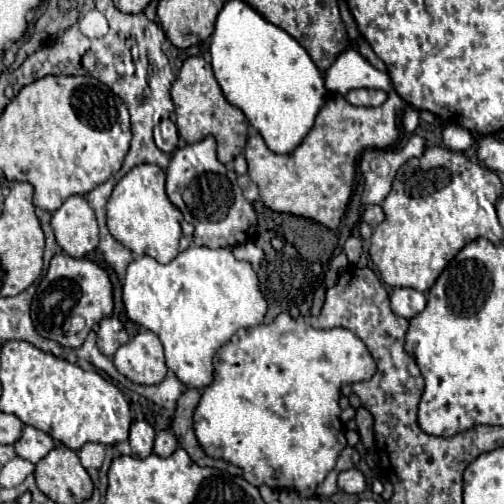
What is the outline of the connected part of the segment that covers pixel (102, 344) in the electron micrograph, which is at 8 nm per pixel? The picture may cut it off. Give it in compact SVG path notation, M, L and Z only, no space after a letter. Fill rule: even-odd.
M112 315L110 317L104 317L98 323L96 335L98 335L98 339L96 339L98 349L104 355L108 355L108 357L112 357L120 345L124 345L124 343L130 341L130 337L128 337L124 325L120 323L120 319L118 317L112 317Z

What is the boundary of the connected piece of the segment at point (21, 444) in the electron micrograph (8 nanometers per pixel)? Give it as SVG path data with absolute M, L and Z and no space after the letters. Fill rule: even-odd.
M24 425L20 439L14 443L16 455L22 459L28 459L30 463L38 463L42 457L48 455L48 451L54 447L56 443L52 441L52 437L48 437L44 431L32 427L32 425Z

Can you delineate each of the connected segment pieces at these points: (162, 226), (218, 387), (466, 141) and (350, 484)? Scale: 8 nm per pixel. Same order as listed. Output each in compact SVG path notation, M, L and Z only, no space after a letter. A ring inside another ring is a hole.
M138 165L130 169L114 187L108 199L108 229L134 255L150 255L160 263L172 261L180 253L182 213L174 207L164 189L166 173L158 165Z
M280 313L270 325L238 329L230 343L216 353L214 367L216 377L204 389L194 413L194 431L204 453L242 467L244 479L256 487L294 487L300 497L306 497L308 489L308 497L314 497L316 485L324 481L346 447L338 405L340 389L376 373L376 361L364 343L348 329L318 331L304 317L292 319L288 313Z
M446 125L444 129L444 145L452 151L466 151L474 143L470 131L458 127L458 125Z
M348 469L340 473L338 487L346 493L362 493L366 489L366 479L358 469Z

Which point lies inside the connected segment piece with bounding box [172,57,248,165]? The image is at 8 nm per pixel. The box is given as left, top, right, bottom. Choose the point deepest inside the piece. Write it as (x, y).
(202, 109)

